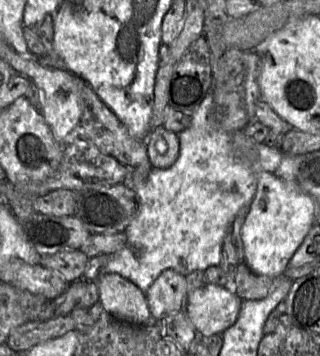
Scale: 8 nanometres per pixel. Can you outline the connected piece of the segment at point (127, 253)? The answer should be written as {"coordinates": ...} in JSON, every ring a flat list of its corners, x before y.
{"coordinates":[[214,84,193,115,190,125,178,133,180,147,176,162,169,168,152,167,145,182,132,187,138,200,137,214,124,230,125,245,110,255,103,271,119,274,135,284,144,294,165,270,175,270,186,276,193,271,205,271,210,266,220,265,227,230,237,213,249,208,256,194,257,175,235,155,232,134,213,126,213,102]]}

